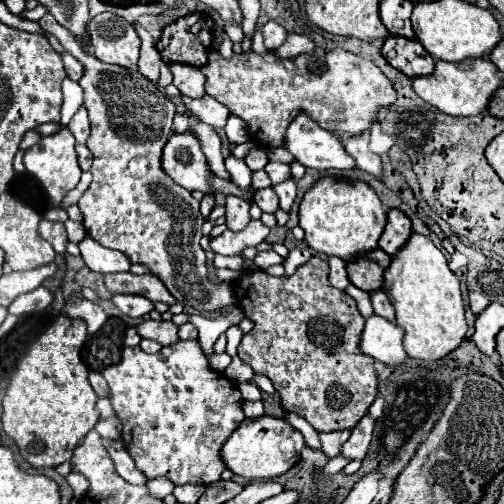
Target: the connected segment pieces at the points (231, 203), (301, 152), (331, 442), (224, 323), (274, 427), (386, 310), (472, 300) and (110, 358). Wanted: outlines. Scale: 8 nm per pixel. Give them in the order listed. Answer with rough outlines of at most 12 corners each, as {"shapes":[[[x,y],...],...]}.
{"shapes":[[[227,196],[225,218],[229,230],[243,230],[249,216],[249,202]],[[307,114],[287,128],[283,148],[303,166],[353,168],[341,142]],[[349,430],[319,434],[321,448],[329,458],[339,456],[339,446]],[[239,306],[217,320],[189,314],[199,330],[199,344],[205,354],[213,352],[215,340],[243,320]],[[245,418],[223,444],[227,468],[275,478],[303,436],[283,418]],[[383,290],[371,292],[377,316],[395,320],[395,310]],[[469,292],[469,306],[479,314],[489,306],[481,292]],[[109,318],[83,344],[91,370],[121,360],[125,322]]]}

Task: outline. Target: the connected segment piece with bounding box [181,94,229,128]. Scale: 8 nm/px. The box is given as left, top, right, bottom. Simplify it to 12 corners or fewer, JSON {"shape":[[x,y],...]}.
{"shape":[[205,94],[181,96],[183,104],[213,128],[223,128],[229,110]]}

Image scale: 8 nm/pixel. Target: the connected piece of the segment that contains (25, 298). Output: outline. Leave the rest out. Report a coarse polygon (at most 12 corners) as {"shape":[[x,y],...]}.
{"shape":[[39,286],[9,304],[13,316],[45,310],[53,294]]}

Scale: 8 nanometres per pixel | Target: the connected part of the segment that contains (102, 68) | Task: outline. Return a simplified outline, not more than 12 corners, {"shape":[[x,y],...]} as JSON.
{"shape":[[83,64],[93,182],[85,230],[195,310],[235,304],[207,280],[205,218],[161,170],[173,102],[103,64]]}

